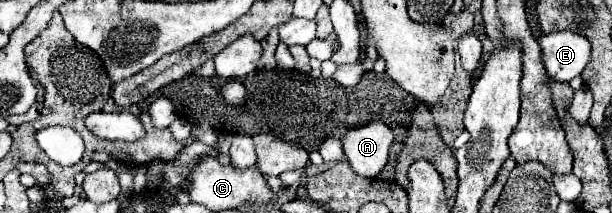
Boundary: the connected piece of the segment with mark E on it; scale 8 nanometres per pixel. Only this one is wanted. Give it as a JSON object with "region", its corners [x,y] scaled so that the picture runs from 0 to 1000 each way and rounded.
{"region":[[[905,146],[879,183],[886,296],[902,380],[928,390],[944,362],[964,277],[964,202],[938,146]]]}

